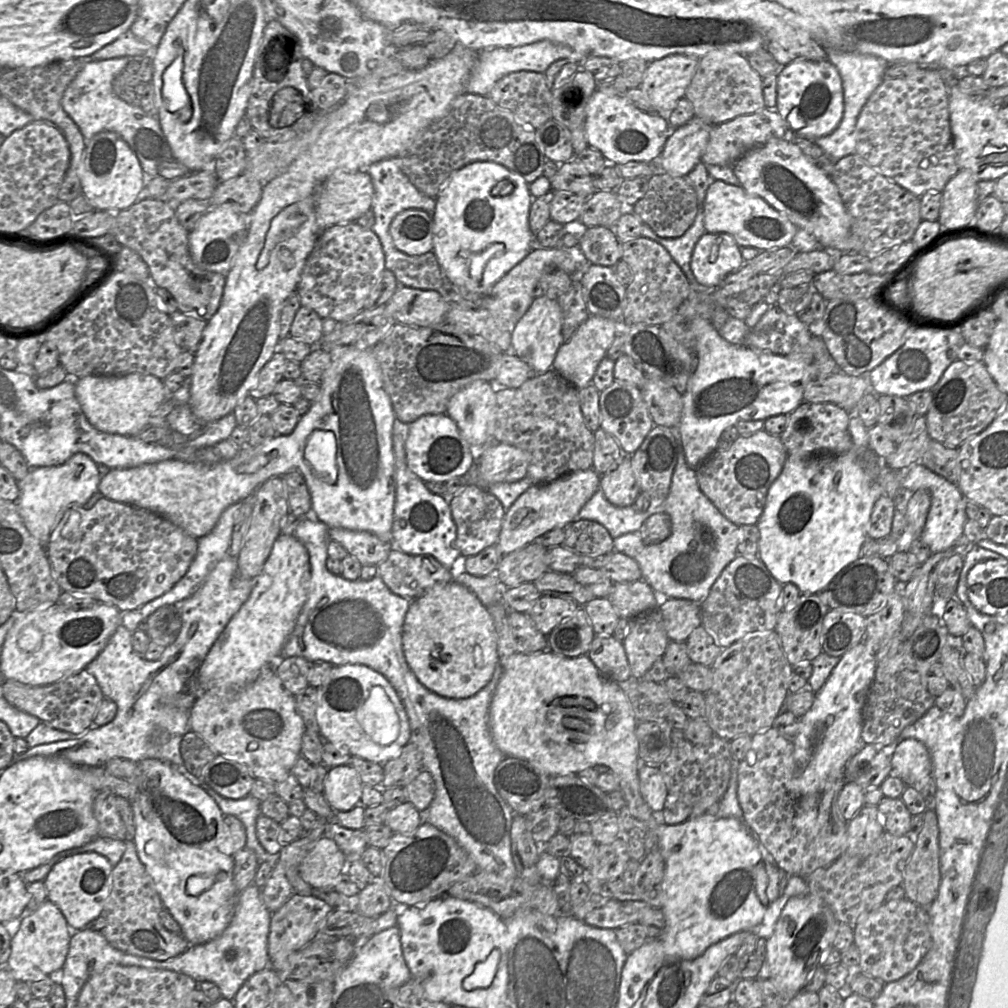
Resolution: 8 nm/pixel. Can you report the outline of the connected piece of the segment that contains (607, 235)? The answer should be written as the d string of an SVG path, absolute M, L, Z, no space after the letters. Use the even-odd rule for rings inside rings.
M604 226L586 228L578 246L591 264L613 267L622 260L620 241L609 228Z

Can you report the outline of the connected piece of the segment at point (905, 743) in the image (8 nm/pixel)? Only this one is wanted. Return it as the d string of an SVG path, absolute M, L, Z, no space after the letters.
M914 738L897 740L891 755L890 776L898 777L906 786L917 785L932 776L932 763L926 746Z

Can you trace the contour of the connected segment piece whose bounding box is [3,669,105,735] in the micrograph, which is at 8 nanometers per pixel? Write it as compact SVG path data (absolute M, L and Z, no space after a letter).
M86 669L59 682L37 687L4 680L3 695L11 705L37 717L40 723L75 735L93 725L95 714L105 699L96 679Z

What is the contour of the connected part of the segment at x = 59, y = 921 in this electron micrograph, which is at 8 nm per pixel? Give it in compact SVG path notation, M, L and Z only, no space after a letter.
M46 900L36 911L21 917L17 933L11 939L6 968L17 982L31 983L56 976L62 969L69 949L72 930L59 908Z

